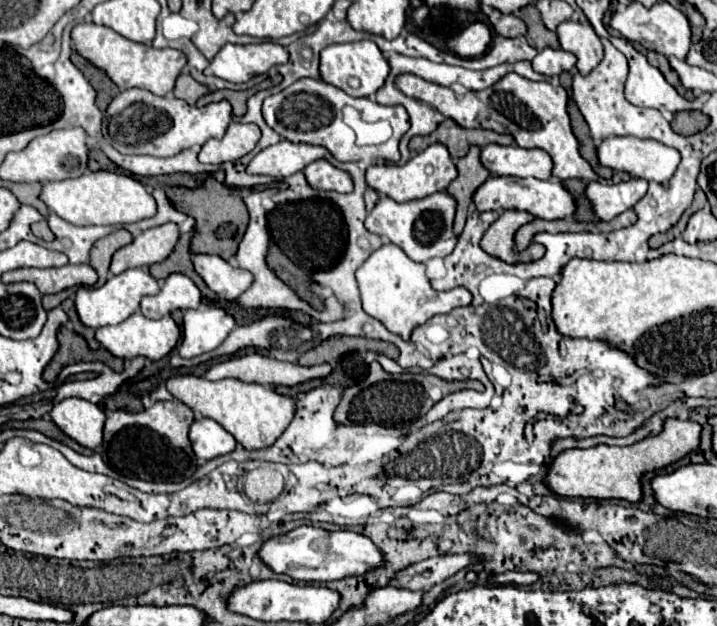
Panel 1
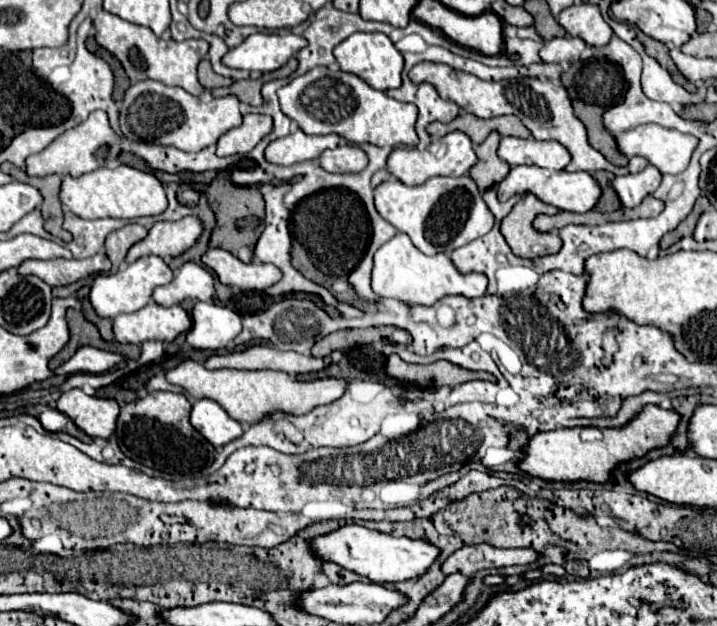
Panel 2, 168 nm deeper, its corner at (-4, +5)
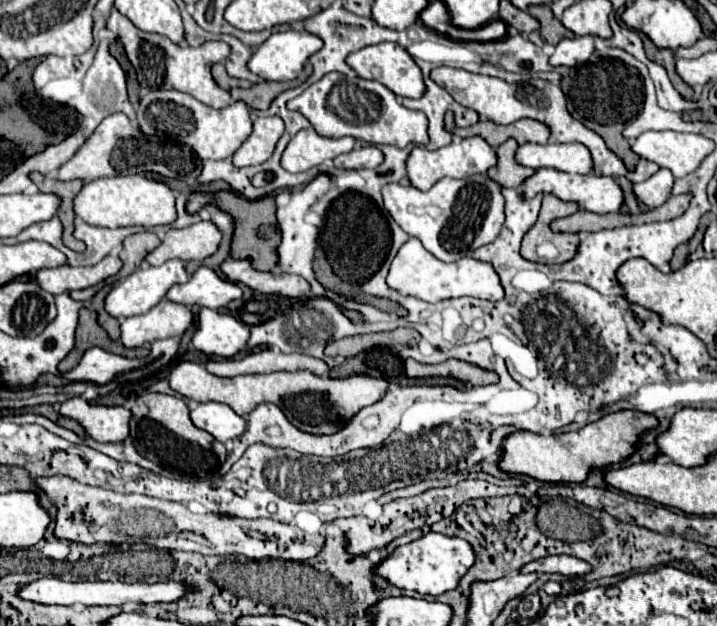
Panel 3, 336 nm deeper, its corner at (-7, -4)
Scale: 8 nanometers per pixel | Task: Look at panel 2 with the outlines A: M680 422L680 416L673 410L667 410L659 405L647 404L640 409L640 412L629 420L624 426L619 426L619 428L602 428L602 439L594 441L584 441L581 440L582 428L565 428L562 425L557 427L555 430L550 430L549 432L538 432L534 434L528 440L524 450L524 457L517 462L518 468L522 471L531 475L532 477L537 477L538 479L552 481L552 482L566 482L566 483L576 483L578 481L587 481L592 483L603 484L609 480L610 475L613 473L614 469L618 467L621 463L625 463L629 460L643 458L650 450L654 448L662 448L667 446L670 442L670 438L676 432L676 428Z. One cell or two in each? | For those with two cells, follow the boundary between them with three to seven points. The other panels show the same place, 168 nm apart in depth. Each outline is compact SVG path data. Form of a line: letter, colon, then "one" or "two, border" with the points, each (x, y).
A: one

